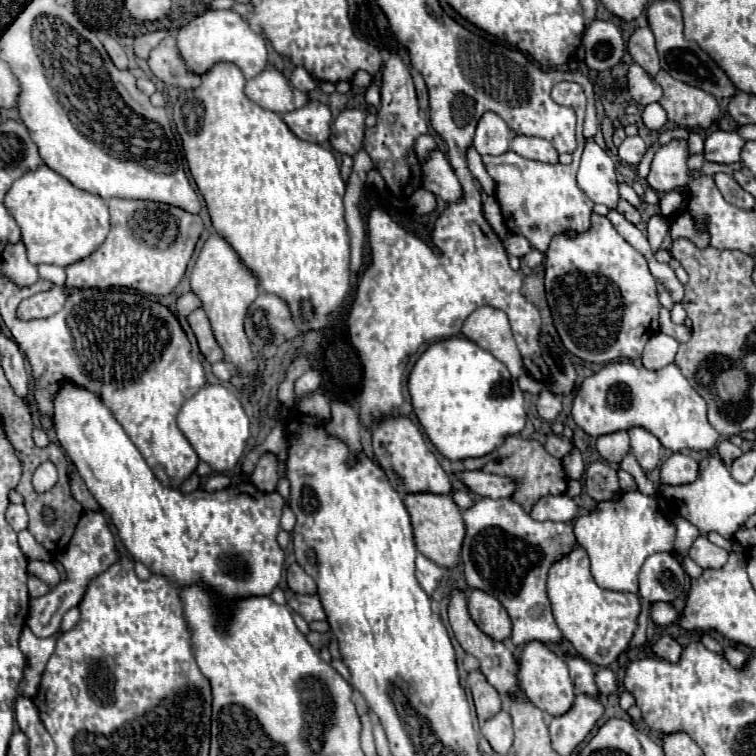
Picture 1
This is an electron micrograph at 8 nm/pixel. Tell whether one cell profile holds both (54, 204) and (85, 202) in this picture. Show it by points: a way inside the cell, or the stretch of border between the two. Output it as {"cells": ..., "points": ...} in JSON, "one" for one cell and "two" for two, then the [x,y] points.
{"cells":"one","points":[[69,198]]}

